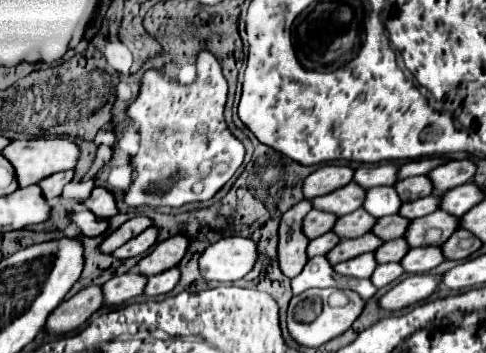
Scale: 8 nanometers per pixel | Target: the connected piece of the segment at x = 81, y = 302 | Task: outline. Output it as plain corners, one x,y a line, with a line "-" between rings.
86,287
76,293
72,299
62,301
56,311
48,317
46,331
50,333
68,333
78,329
92,313
104,305
104,295
100,287

